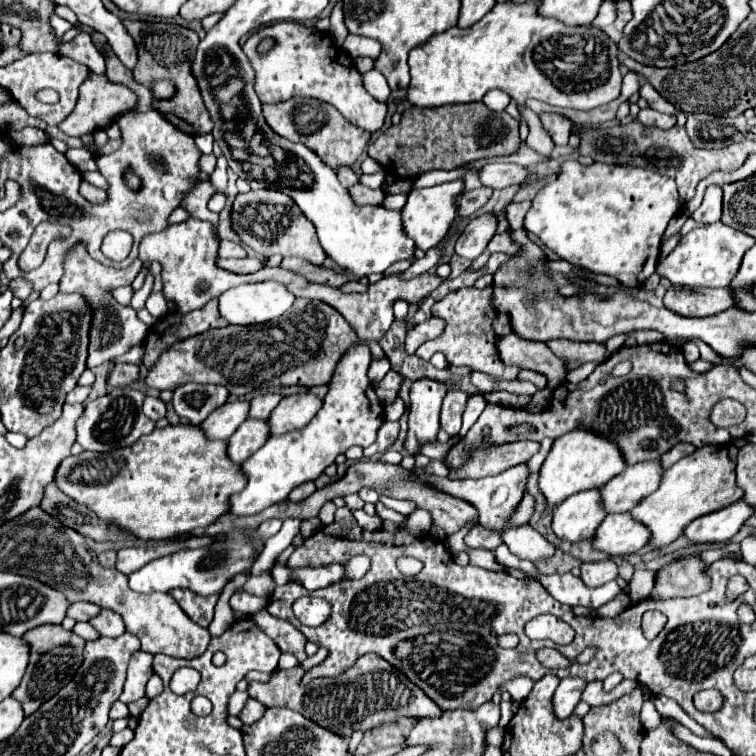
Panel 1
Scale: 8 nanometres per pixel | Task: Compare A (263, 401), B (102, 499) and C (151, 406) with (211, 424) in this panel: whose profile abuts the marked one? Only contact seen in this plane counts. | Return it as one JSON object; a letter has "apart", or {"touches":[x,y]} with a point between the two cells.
{"A":{"touches":[249,409]},"B":{"touches":[209,437]},"C":"apart"}

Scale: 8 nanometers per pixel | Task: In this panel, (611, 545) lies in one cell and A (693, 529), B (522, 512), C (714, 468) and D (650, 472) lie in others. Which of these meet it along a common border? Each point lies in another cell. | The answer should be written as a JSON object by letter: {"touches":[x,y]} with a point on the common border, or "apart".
{"A":"apart","B":"apart","C":{"touches":[645,526]},"D":{"touches":[619,512]}}

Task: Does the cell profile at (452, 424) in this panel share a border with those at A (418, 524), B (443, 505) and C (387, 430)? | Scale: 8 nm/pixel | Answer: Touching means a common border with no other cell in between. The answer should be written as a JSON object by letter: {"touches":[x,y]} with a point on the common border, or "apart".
{"A":"apart","B":"apart","C":"apart"}

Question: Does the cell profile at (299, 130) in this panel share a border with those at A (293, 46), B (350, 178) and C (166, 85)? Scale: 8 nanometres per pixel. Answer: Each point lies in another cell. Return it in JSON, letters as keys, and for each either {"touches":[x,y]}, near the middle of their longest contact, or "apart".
{"A":{"touches":[325,102]},"B":{"touches":[343,165]},"C":"apart"}

